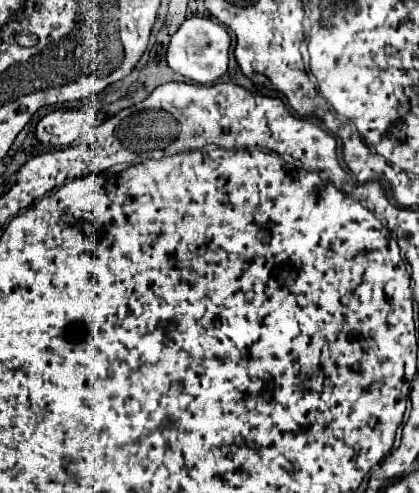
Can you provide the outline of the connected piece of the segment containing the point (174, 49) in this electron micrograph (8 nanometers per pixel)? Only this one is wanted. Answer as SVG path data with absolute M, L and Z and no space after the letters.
M190 17L182 23L182 27L172 37L168 51L166 51L166 61L168 61L170 69L174 69L176 73L180 73L196 83L210 85L226 73L228 49L230 49L230 35L226 33L226 29L222 25L218 25L206 17Z

